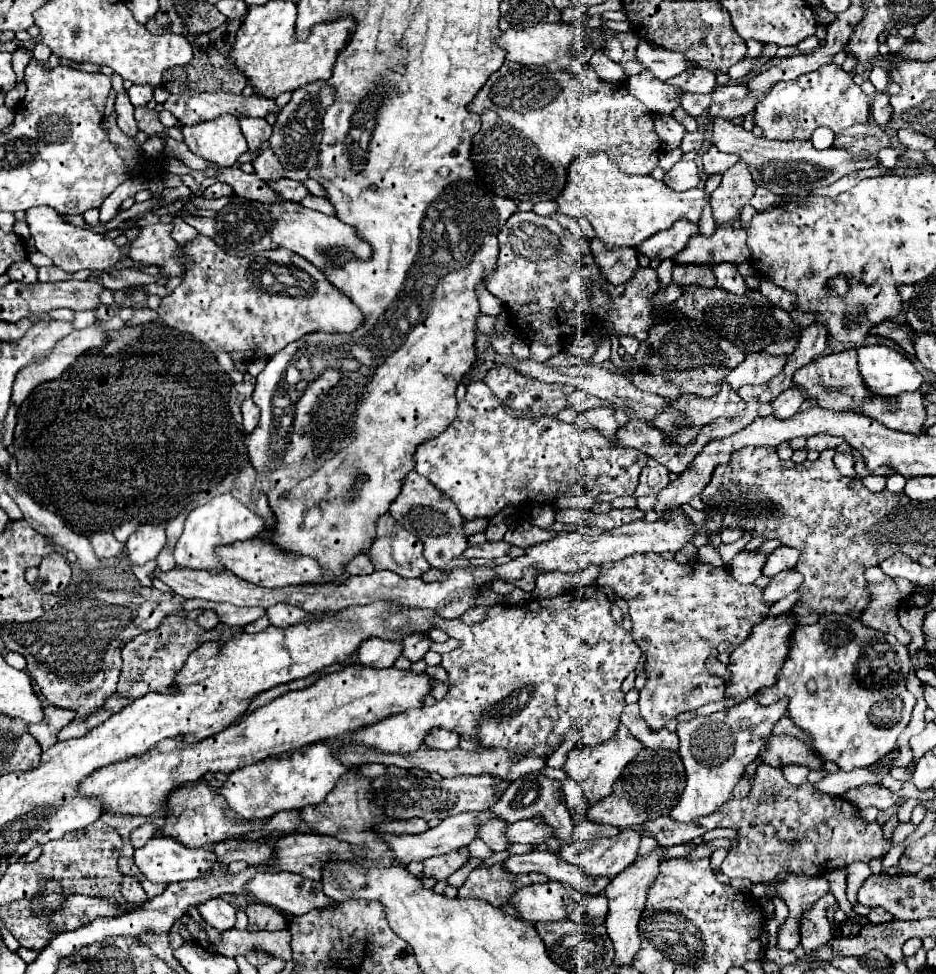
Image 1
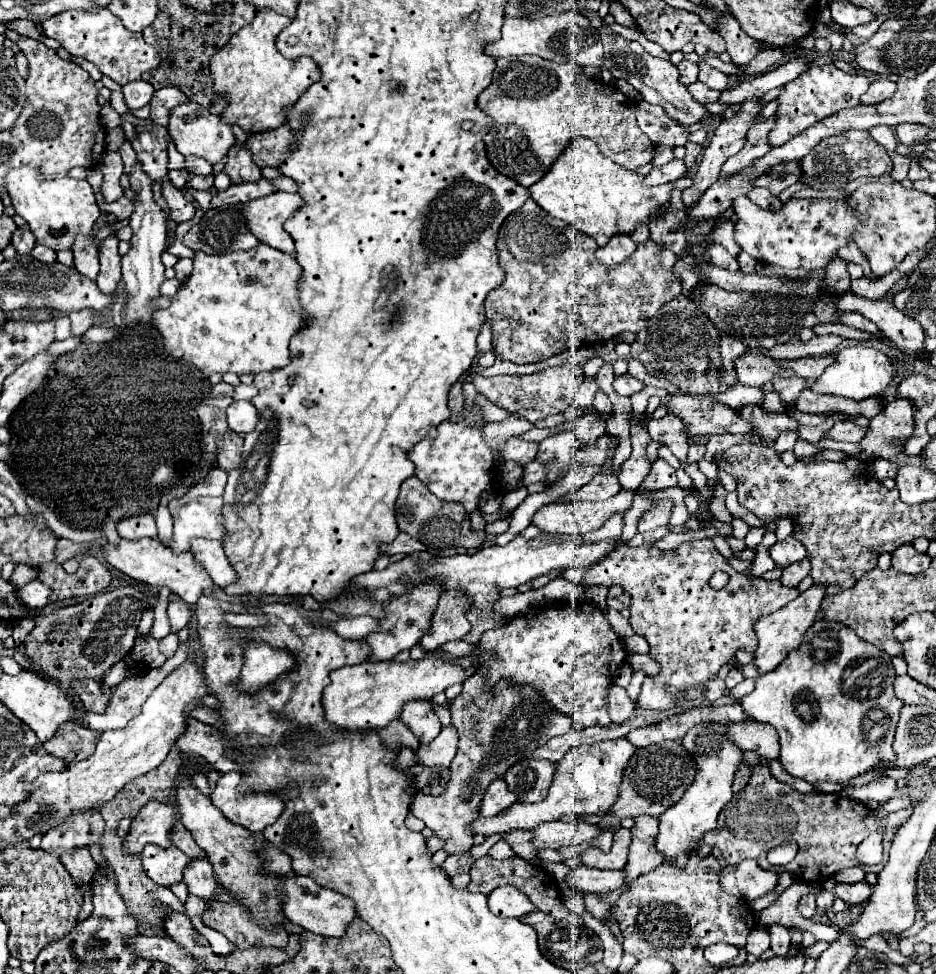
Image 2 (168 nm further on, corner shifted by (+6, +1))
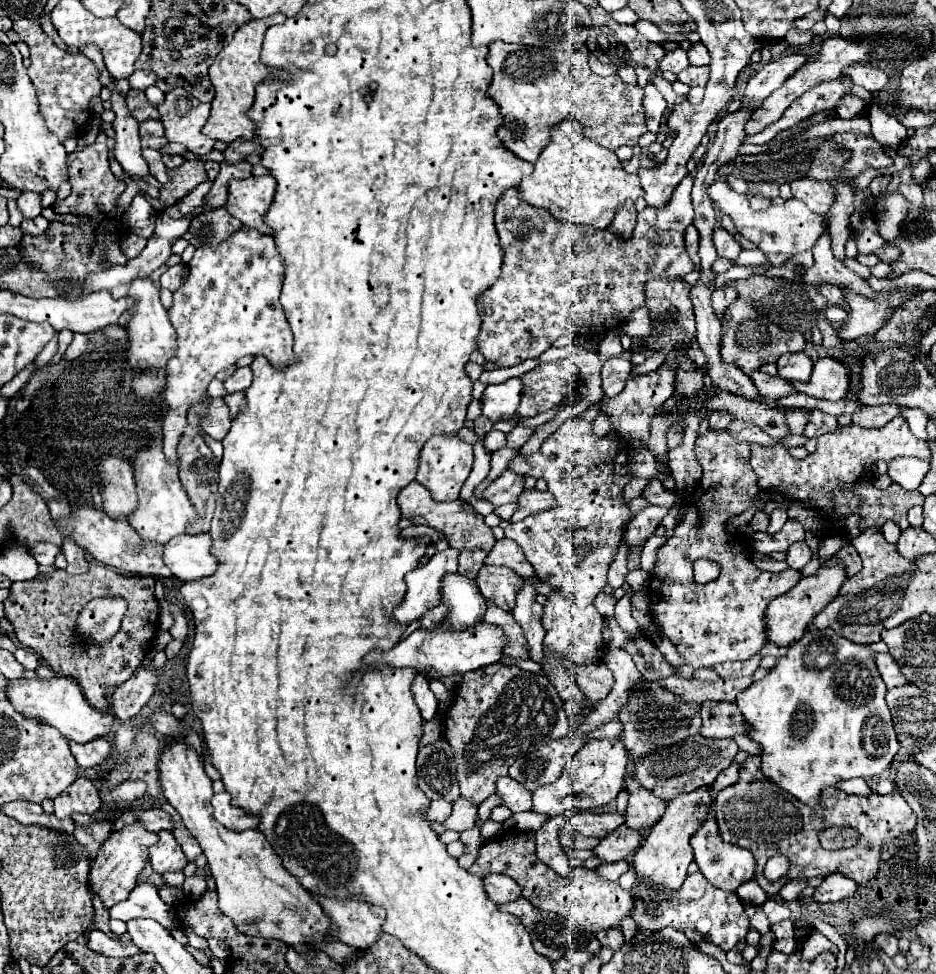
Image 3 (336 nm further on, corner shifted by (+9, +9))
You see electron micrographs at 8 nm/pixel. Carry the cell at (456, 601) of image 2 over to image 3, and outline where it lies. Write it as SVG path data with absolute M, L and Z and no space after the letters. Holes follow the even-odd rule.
M444 574L440 582L440 600L448 606L444 624L454 632L476 626L486 610L486 600L480 596L476 582L462 574Z

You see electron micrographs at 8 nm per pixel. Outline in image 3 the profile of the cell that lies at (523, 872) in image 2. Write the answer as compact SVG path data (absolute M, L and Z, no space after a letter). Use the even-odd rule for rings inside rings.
M504 832L498 838L486 842L478 850L478 858L470 866L472 874L484 878L488 874L506 874L514 878L522 894L530 900L532 906L538 910L546 912L558 912L564 916L568 922L576 922L580 926L592 922L592 924L602 924L606 922L606 928L616 928L622 924L622 920L630 914L632 910L632 894L624 890L618 882L608 882L600 880L594 870L588 870L584 866L572 868L572 880L564 880L558 876L552 868L542 864L536 854L534 854L534 840L530 832Z

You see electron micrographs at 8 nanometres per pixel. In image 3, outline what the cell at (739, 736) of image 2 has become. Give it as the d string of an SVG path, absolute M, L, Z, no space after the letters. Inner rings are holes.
M704 702L700 714L700 734L706 738L734 738L734 734L750 730L734 702Z

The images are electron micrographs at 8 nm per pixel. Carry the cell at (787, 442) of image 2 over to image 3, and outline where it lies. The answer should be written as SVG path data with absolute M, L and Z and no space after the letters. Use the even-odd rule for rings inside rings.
M806 408L788 410L788 414L786 414L786 424L788 424L788 430L790 430L792 434L802 434L802 432L804 432L804 428L806 428L806 424L808 424L808 414L804 414L804 412L808 412L808 410L806 410Z

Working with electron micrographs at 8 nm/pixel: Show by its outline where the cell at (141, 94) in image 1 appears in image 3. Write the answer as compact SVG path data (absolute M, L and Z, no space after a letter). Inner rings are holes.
M136 70L132 76L128 76L128 82L130 82L130 88L134 90L146 90L156 82L156 74L146 70Z

